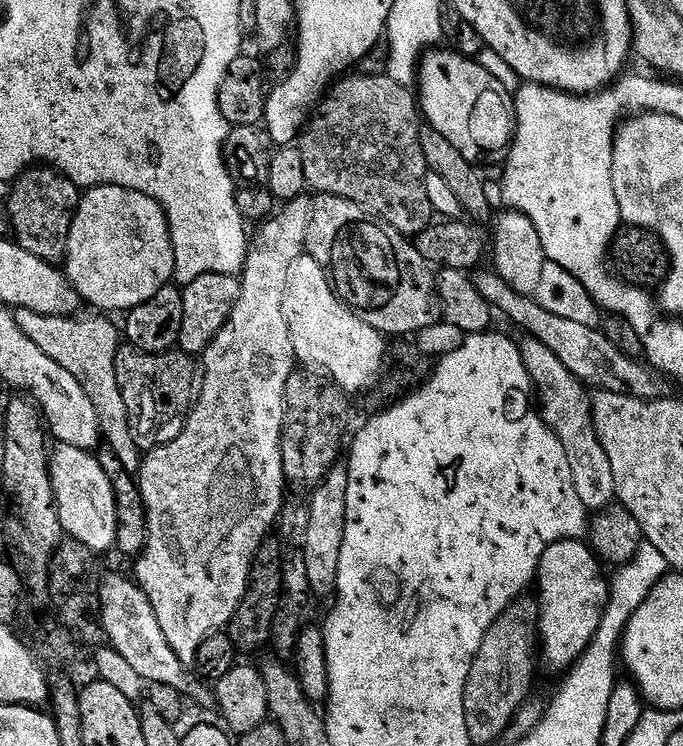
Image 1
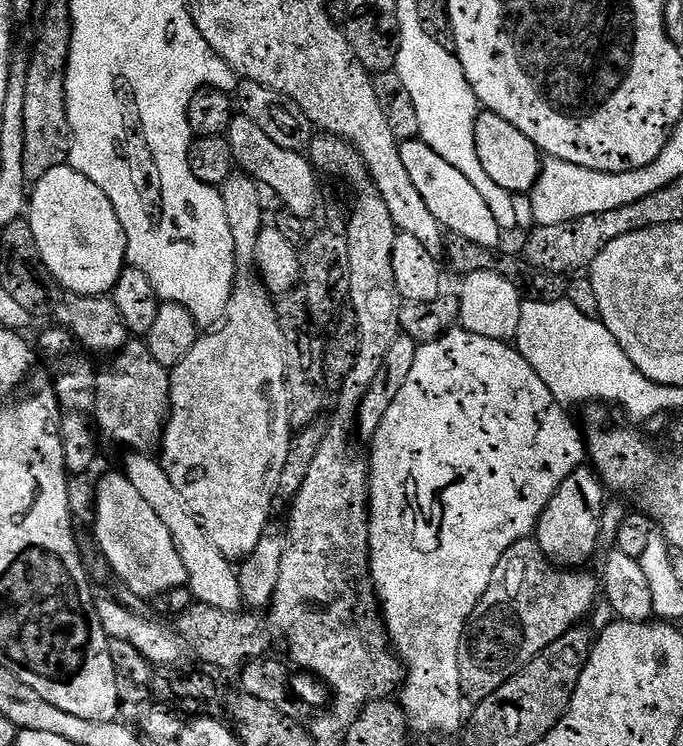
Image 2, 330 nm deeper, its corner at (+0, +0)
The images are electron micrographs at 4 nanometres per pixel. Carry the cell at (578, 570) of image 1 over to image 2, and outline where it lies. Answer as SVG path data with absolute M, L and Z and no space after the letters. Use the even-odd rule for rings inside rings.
M581 466L577 472L570 474L570 478L566 478L566 482L562 482L562 486L558 486L554 498L550 498L540 521L536 523L534 533L536 545L557 568L580 570L591 561L598 543L605 503L606 489L591 467Z

